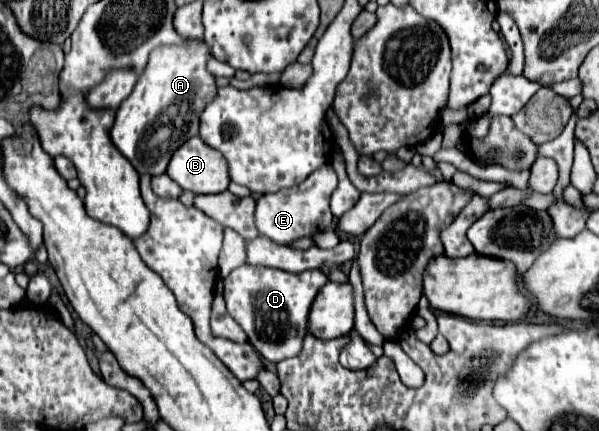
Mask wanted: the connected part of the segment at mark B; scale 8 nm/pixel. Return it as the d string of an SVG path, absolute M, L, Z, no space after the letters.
M191 137L173 153L167 175L193 193L221 193L231 181L223 155L205 145L201 137Z

